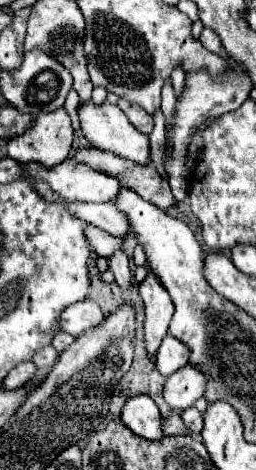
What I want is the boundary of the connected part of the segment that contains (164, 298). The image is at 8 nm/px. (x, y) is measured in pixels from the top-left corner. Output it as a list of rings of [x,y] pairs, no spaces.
[[[148,270],[148,276],[144,278],[144,282],[138,284],[138,290],[146,306],[144,338],[146,338],[148,354],[152,356],[158,350],[162,338],[168,334],[168,324],[170,324],[174,306],[172,306],[170,294],[166,292],[166,288],[162,286],[162,282],[156,278],[152,270]]]

